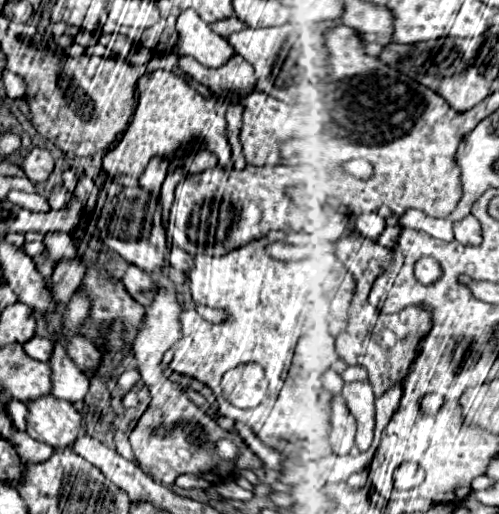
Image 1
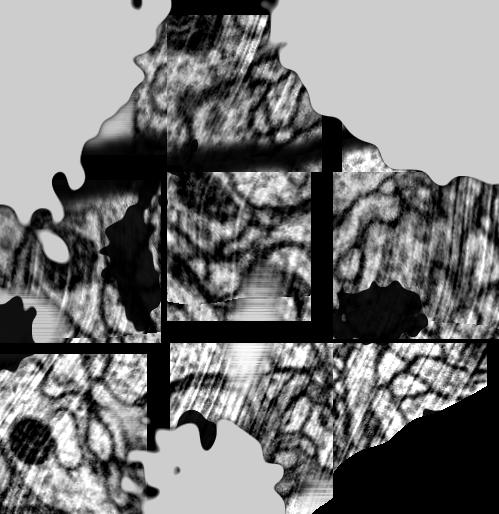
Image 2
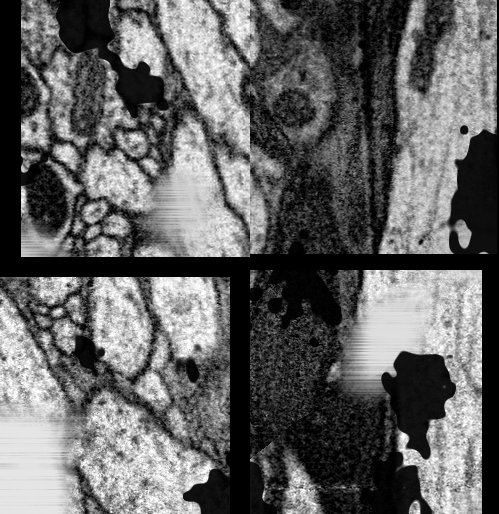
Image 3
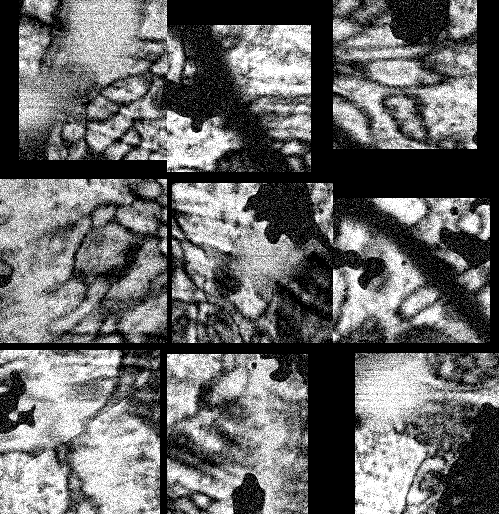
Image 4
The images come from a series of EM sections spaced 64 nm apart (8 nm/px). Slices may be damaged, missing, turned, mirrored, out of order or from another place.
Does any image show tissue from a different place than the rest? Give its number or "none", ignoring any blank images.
3

